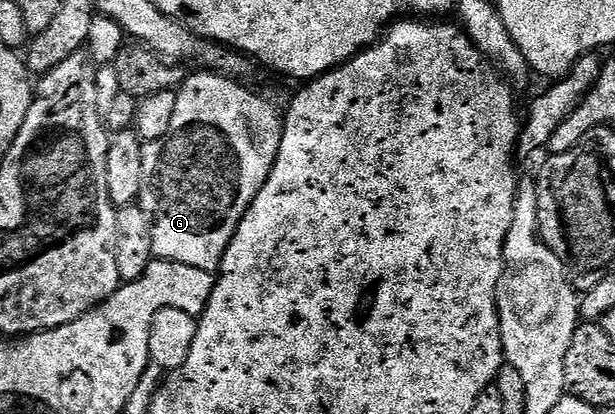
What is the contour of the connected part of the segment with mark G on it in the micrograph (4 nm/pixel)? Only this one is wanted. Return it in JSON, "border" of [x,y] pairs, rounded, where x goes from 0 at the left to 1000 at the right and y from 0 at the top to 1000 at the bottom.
{"border":[[[319,174],[319,181],[301,186],[285,220],[286,249],[283,251],[283,280],[276,280],[276,319],[249,343],[234,345],[231,357],[231,464],[224,495],[231,512],[237,512],[237,531],[244,541],[244,580],[247,582],[247,611],[255,626],[268,633],[288,633],[309,647],[328,647],[340,657],[358,650],[358,633],[364,623],[367,599],[387,551],[387,541],[400,522],[413,473],[420,473],[423,457],[433,444],[439,415],[446,406],[446,386],[452,377],[452,357],[459,348],[459,319],[462,297],[457,278],[449,278],[449,266],[423,227],[402,217],[395,196],[382,188],[367,188],[363,179],[340,179]]]}

